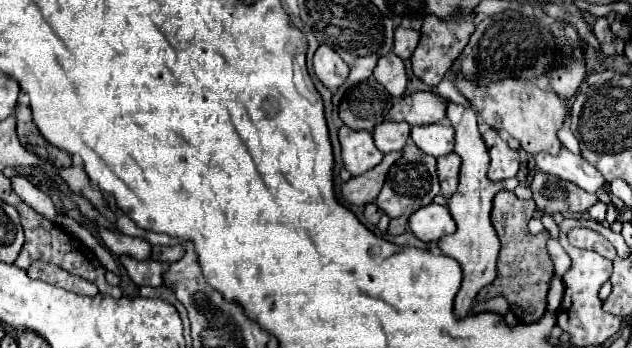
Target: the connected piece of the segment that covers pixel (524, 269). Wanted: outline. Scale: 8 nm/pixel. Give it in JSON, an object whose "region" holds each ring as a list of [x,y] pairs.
{"region":[[[499,192],[495,196],[493,210],[491,210],[491,224],[501,240],[501,252],[497,260],[497,278],[487,288],[483,288],[477,296],[479,302],[495,296],[505,296],[511,306],[511,312],[523,324],[537,322],[543,316],[547,308],[549,280],[553,276],[553,264],[545,246],[547,234],[533,236],[527,230],[527,222],[531,220],[533,212],[535,212],[533,200],[519,200],[513,192]]]}

